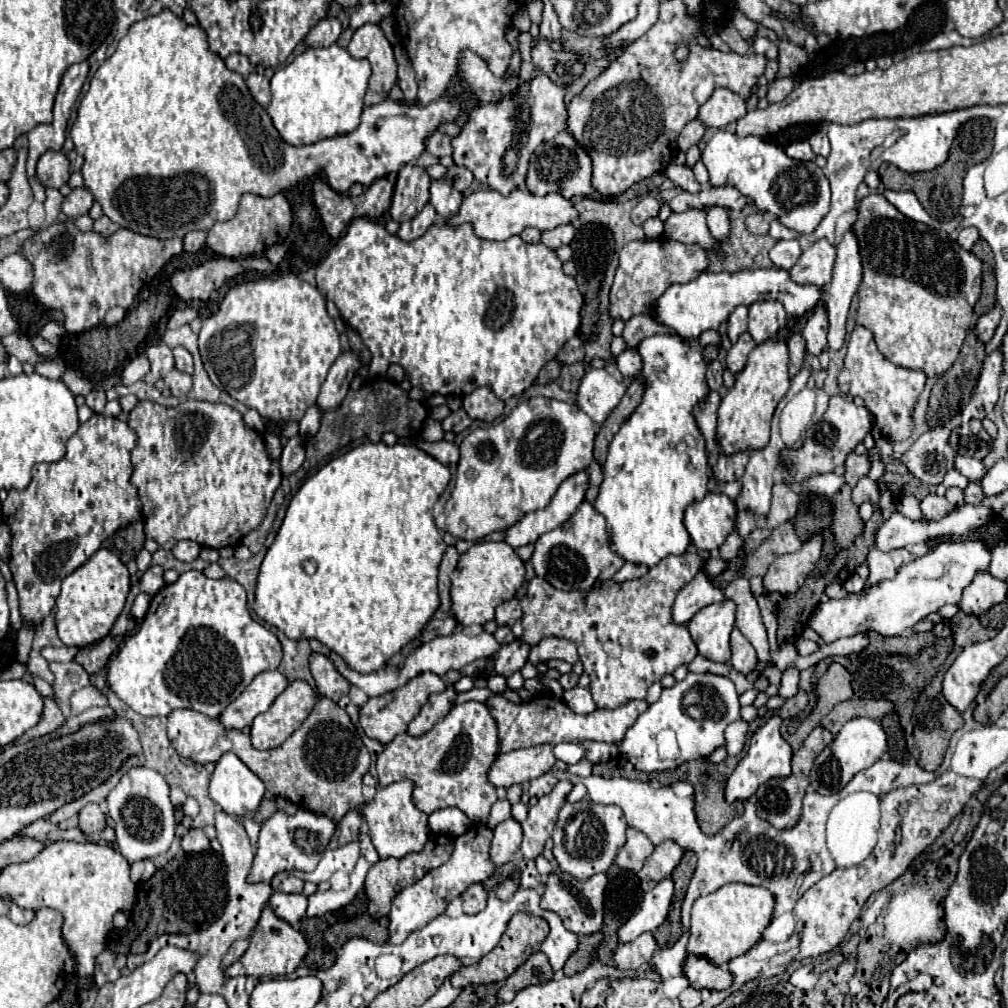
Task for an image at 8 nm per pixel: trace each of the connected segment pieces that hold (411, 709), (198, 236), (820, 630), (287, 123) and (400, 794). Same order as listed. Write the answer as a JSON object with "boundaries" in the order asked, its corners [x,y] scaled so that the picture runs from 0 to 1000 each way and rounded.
{"boundaries":[[[[420,667],[420,669],[414,669],[412,673],[408,673],[404,679],[384,687],[384,688],[378,688],[378,690],[372,690],[372,692],[366,692],[358,704],[356,704],[356,718],[360,720],[362,728],[378,738],[386,738],[396,726],[400,726],[406,716],[416,708],[416,704],[420,702],[420,698],[424,696],[426,688],[430,687],[439,687],[441,685],[441,679],[439,675],[430,669],[430,667]]],[[[188,230],[184,236],[182,236],[182,248],[186,252],[193,252],[201,242],[203,242],[203,236],[205,236],[205,230]]],[[[971,536],[951,540],[936,538],[926,548],[894,562],[886,575],[876,575],[852,587],[840,589],[834,595],[820,595],[813,599],[803,615],[803,621],[820,639],[862,625],[874,631],[892,631],[920,609],[930,607],[934,601],[951,599],[953,587],[963,579],[967,567],[981,563],[981,556],[983,550]]],[[[336,44],[303,50],[269,77],[269,101],[265,111],[271,125],[289,145],[303,145],[352,129],[356,125],[366,73],[366,62],[348,58]]],[[[400,774],[400,776],[392,776],[384,782],[376,782],[372,792],[358,804],[366,825],[368,825],[368,833],[372,843],[376,845],[376,851],[400,851],[406,845],[416,845],[426,829],[424,823],[424,808],[416,806],[410,796],[408,796],[408,784],[410,784],[410,776],[408,774]]]]}

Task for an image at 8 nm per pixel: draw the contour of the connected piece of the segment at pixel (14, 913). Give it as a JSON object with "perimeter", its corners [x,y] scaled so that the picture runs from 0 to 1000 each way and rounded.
{"perimeter":[[[9,897],[9,911],[15,915],[15,917],[27,917],[27,915],[31,915],[31,911],[33,911],[33,907],[29,907],[29,905],[25,905],[23,901],[19,901],[17,897]]]}

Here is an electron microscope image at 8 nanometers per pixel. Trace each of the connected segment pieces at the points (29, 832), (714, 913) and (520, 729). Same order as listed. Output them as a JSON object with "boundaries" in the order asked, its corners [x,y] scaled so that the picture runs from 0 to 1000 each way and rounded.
{"boundaries":[[[[37,813],[37,815],[33,815],[31,819],[27,819],[27,821],[25,821],[25,829],[33,831],[33,833],[41,833],[43,837],[57,835],[57,833],[74,833],[74,835],[92,833],[90,829],[84,829],[78,821],[61,823],[57,817],[49,815],[49,813]]],[[[719,877],[711,885],[691,891],[686,901],[686,931],[682,944],[697,948],[711,958],[721,956],[725,950],[739,946],[751,937],[765,913],[767,899],[769,891],[761,881],[741,877]]],[[[535,688],[523,696],[517,696],[517,698],[503,696],[497,690],[487,690],[483,700],[485,700],[485,706],[495,720],[495,744],[507,746],[513,742],[533,740],[539,736],[555,738],[555,736],[588,734],[588,736],[614,738],[620,730],[620,724],[632,714],[632,710],[636,706],[642,704],[644,698],[640,694],[624,694],[622,698],[608,702],[608,704],[590,704],[586,708],[570,708],[557,694],[543,690],[543,688]]]]}

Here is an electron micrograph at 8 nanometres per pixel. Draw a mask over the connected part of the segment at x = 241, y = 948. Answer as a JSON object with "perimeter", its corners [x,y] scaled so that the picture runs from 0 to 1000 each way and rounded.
{"perimeter":[[[239,931],[239,933],[233,933],[231,937],[229,937],[229,940],[227,940],[227,944],[223,946],[223,950],[221,950],[221,960],[225,960],[225,958],[229,958],[233,952],[237,952],[239,948],[241,948],[241,944],[245,942],[245,938],[247,938],[247,931]]]}

